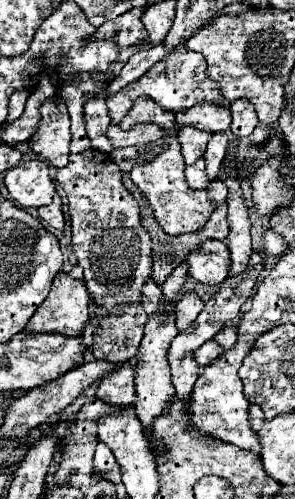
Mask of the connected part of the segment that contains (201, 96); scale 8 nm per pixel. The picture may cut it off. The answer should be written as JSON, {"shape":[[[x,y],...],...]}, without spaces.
{"shape":[[[185,46],[173,50],[165,60],[157,62],[155,66],[151,66],[149,72],[145,72],[145,76],[141,76],[133,84],[127,84],[125,90],[121,90],[121,92],[117,92],[117,94],[107,98],[111,124],[119,124],[127,116],[127,112],[131,110],[133,102],[137,98],[141,98],[141,96],[151,98],[161,108],[165,108],[167,112],[173,112],[173,114],[185,112],[185,110],[193,108],[193,104],[199,104],[203,100],[213,100],[215,104],[221,104],[223,108],[229,108],[229,100],[225,100],[221,96],[221,92],[217,90],[217,86],[207,78],[205,68],[207,68],[207,64],[205,64],[205,58],[201,54],[191,52]]]}

